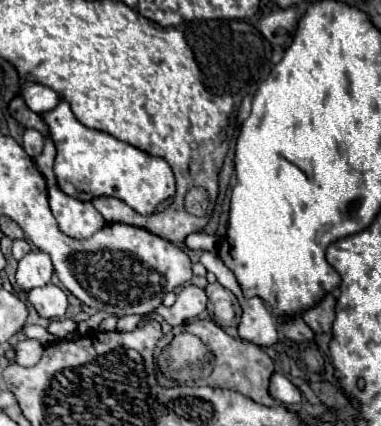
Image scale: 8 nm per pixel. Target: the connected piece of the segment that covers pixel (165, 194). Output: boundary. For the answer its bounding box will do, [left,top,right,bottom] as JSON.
[43,100,175,216]

